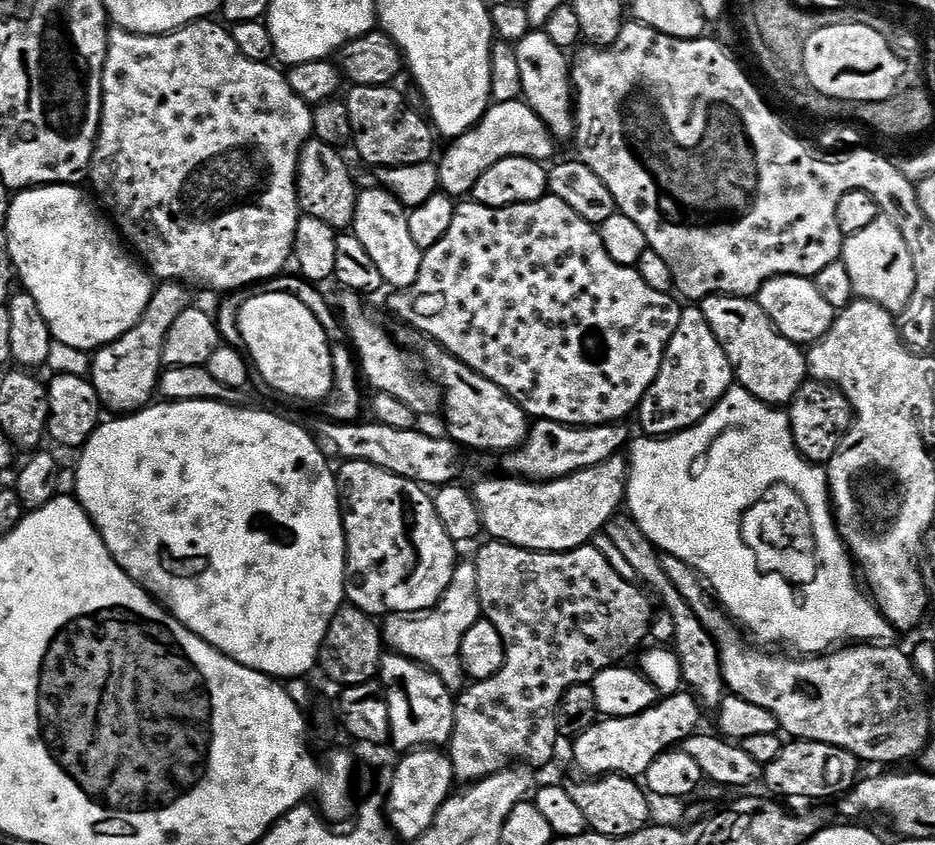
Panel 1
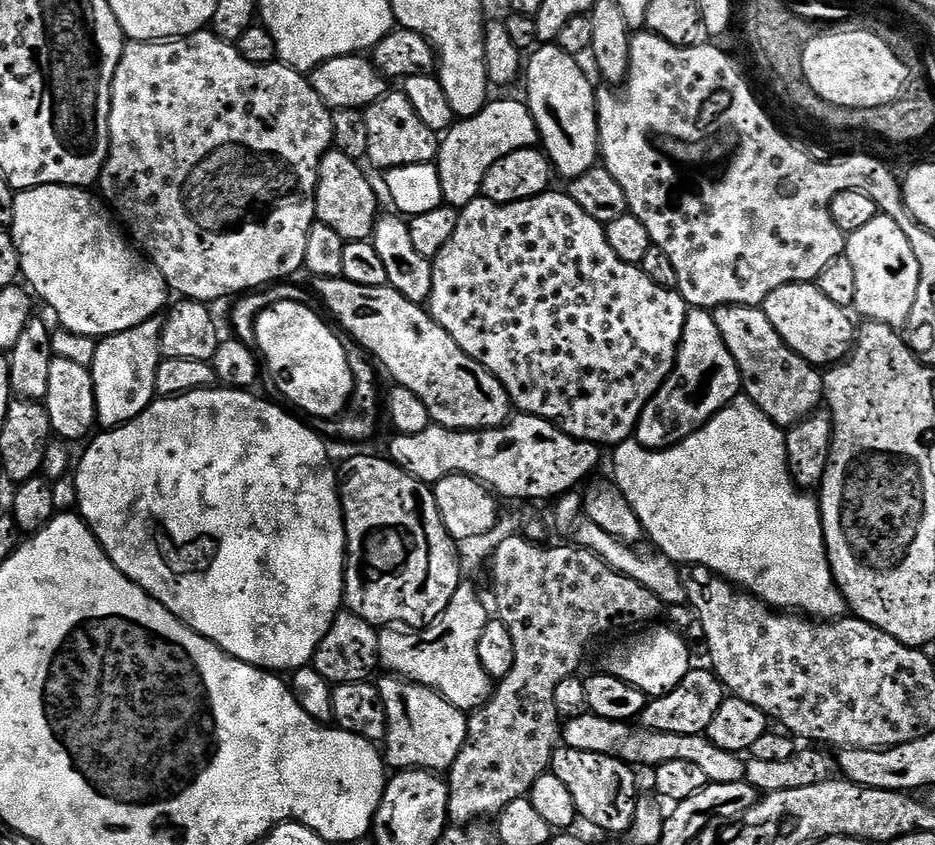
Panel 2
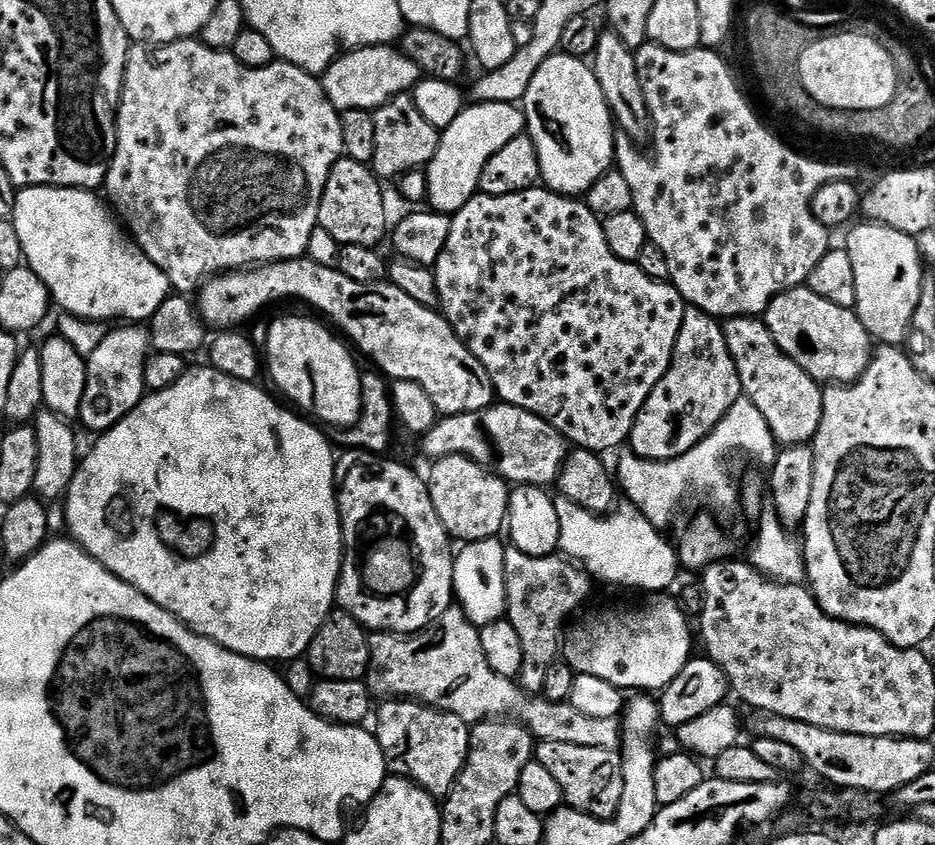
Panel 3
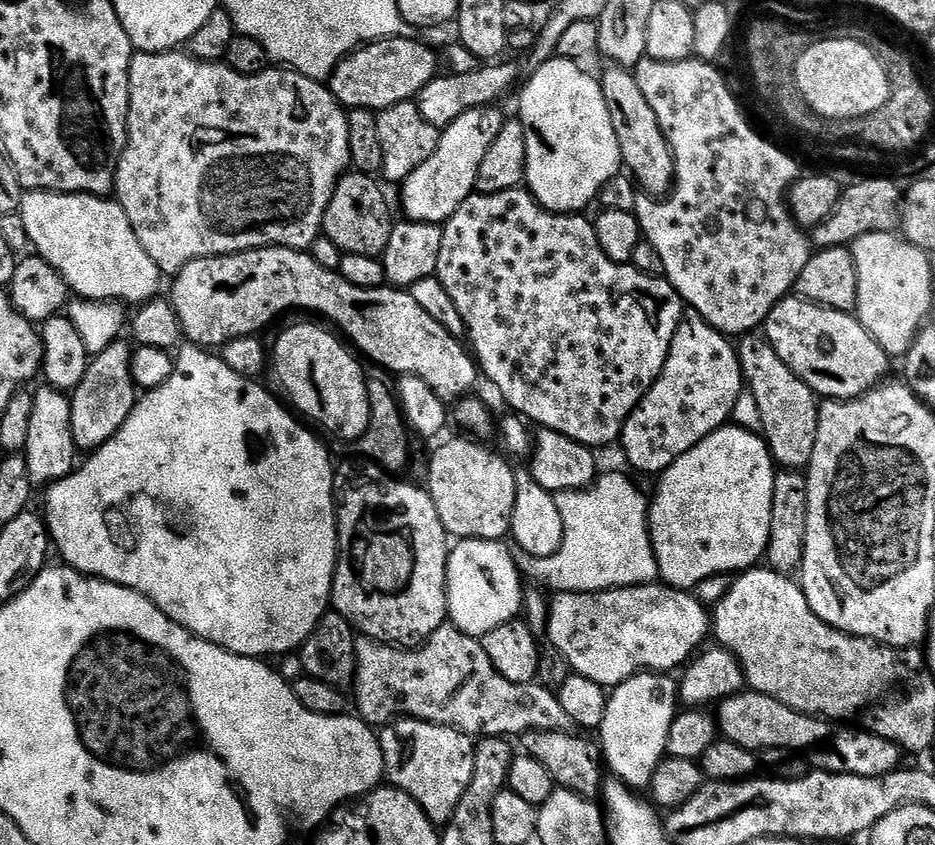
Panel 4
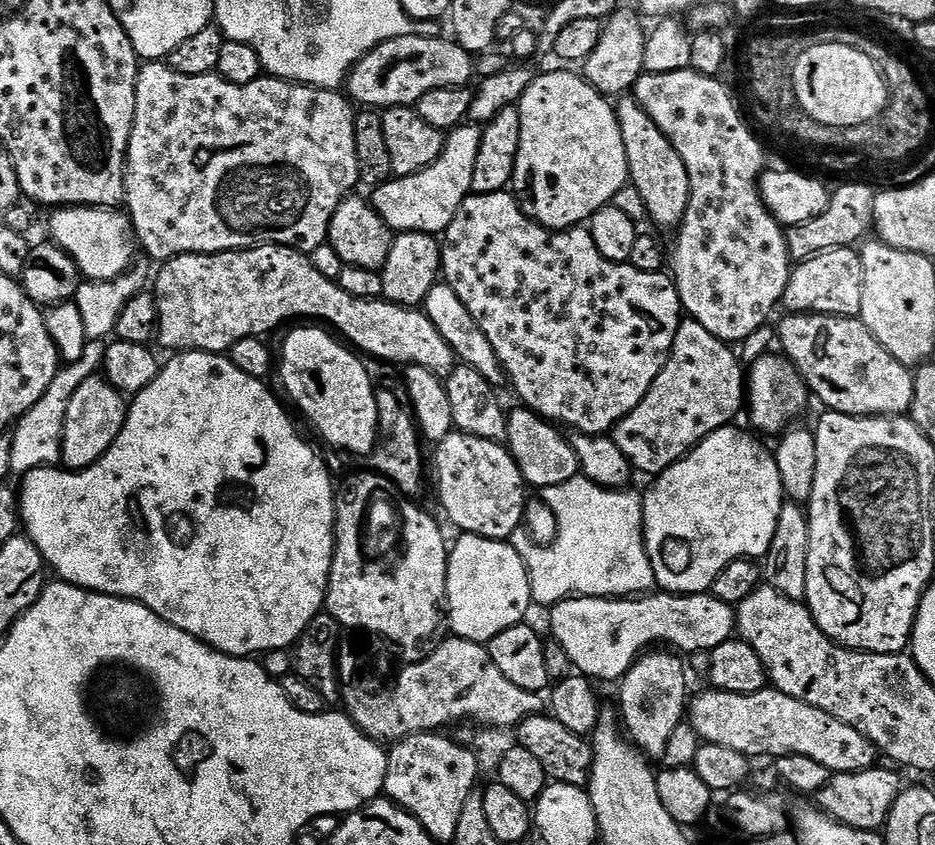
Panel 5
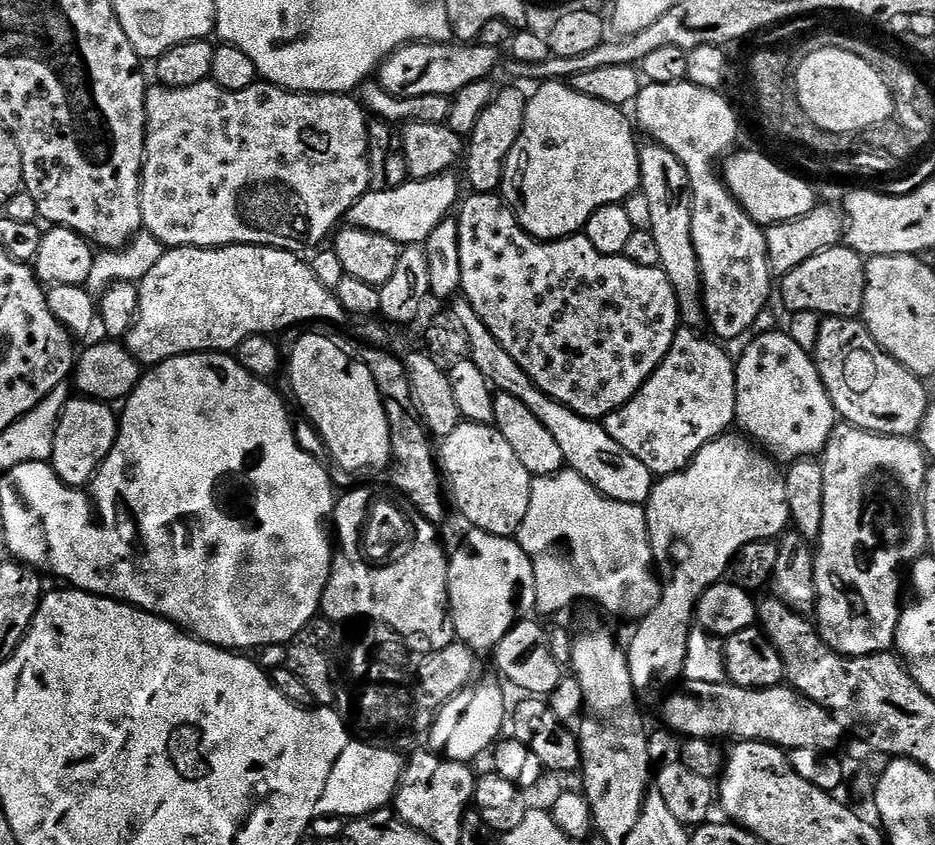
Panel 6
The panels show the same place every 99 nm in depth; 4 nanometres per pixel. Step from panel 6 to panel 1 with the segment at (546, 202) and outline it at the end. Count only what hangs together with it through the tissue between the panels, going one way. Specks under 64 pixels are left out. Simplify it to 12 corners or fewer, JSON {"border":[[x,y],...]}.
{"border":[[543,30],[514,45],[523,99],[557,141],[576,134],[570,60]]}

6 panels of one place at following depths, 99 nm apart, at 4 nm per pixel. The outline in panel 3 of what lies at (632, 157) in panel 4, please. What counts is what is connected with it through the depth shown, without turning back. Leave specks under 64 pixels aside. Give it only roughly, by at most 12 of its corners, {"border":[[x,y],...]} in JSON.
{"border":[[601,31],[590,67],[613,125],[647,141],[652,126],[635,51]]}

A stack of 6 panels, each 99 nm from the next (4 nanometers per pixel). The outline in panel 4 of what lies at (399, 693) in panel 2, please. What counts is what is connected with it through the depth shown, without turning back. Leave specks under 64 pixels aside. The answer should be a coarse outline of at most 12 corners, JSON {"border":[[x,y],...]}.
{"border":[[400,718],[378,735],[387,783],[447,824],[473,737]]}

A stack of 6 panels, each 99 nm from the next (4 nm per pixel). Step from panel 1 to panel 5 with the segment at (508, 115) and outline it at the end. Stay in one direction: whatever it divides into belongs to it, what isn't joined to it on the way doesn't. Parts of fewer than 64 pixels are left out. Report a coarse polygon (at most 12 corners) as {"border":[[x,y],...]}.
{"border":[[481,129],[447,133],[426,170],[370,202],[393,233],[442,234],[472,192]]}

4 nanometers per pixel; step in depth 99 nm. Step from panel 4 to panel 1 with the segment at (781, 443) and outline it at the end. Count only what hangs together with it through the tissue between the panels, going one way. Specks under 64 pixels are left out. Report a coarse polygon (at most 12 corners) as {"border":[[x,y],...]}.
{"border":[[755,299],[699,301],[739,387],[788,406],[808,358]]}

